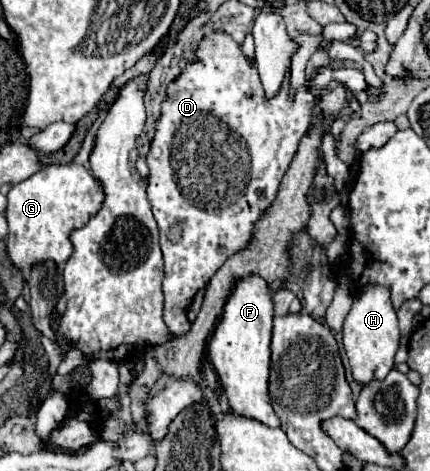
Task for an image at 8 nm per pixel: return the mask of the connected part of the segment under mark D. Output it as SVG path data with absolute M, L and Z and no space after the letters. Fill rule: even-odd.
M217 29L199 41L195 59L189 61L179 77L167 87L167 97L161 103L161 115L155 123L155 137L147 153L147 165L151 169L147 197L159 225L159 245L165 261L163 317L171 339L183 337L191 331L195 321L191 313L193 299L197 315L205 289L223 261L249 247L255 221L273 205L279 183L297 153L299 139L311 123L315 97L305 87L299 87L295 95L291 95L289 79L291 75L287 73L279 93L269 99L259 81L255 59L245 57L239 43L229 33ZM173 223L183 225L183 239L179 243L167 239L167 229Z

